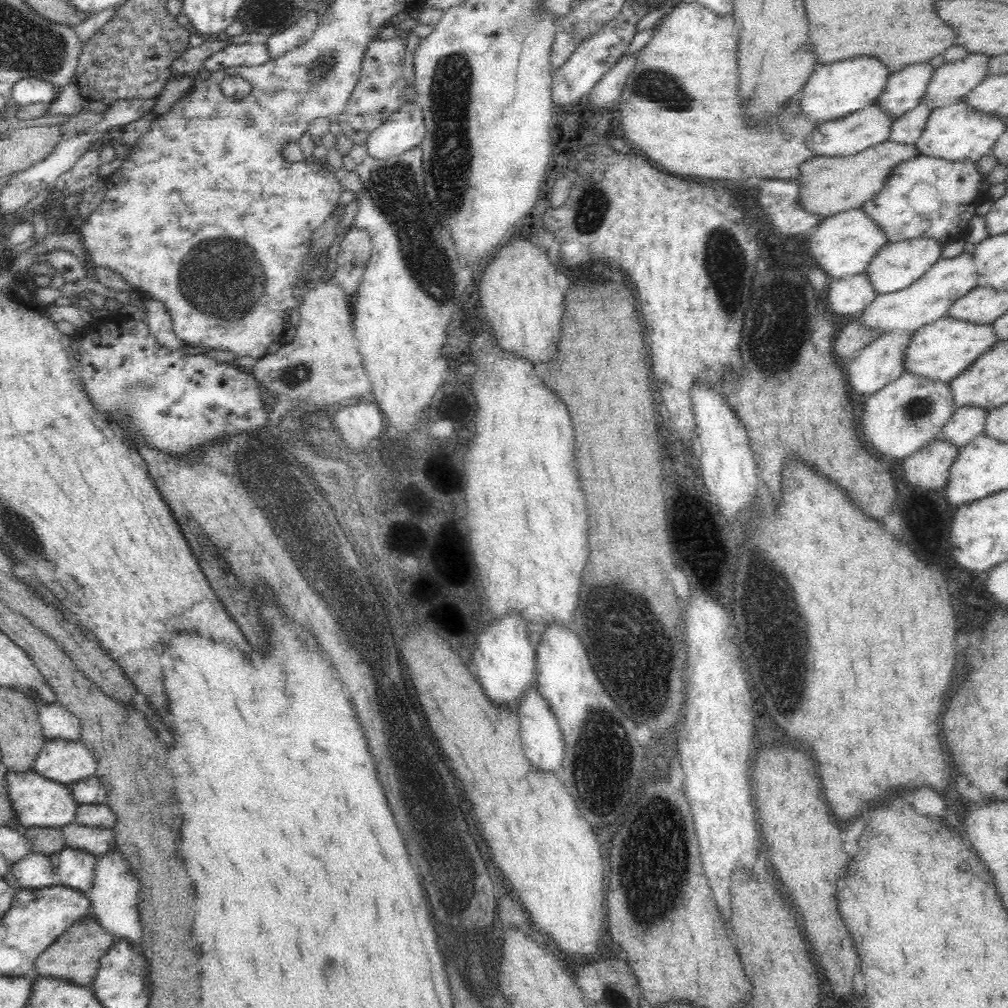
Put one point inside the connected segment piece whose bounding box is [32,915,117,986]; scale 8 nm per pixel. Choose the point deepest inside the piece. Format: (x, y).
(75, 955)

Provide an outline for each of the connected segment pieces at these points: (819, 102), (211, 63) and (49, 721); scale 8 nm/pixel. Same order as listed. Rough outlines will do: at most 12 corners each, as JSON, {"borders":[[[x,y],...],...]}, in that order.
{"borders":[[[872,56],[816,64],[800,94],[812,121],[871,106],[891,76]],[[232,43],[209,56],[203,69],[258,66],[270,59],[264,44]],[[57,703],[40,704],[49,739],[80,741],[81,720]]]}

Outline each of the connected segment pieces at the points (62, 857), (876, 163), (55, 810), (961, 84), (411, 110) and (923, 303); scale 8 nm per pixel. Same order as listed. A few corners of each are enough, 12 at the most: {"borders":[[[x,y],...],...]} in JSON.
{"borders":[[[64,847],[50,859],[60,884],[90,895],[96,856]],[[886,139],[802,163],[798,201],[826,218],[861,208],[916,143]],[[5,770],[17,828],[75,822],[70,786]],[[968,54],[935,69],[923,99],[958,104],[989,75],[991,58]],[[406,101],[370,132],[362,154],[390,160],[420,147],[422,109]],[[972,253],[940,257],[854,318],[916,332],[978,287]]]}

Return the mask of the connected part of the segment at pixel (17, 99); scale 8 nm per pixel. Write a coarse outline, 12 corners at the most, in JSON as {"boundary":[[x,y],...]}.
{"boundary":[[32,77],[12,86],[12,103],[51,104],[54,85]]}

